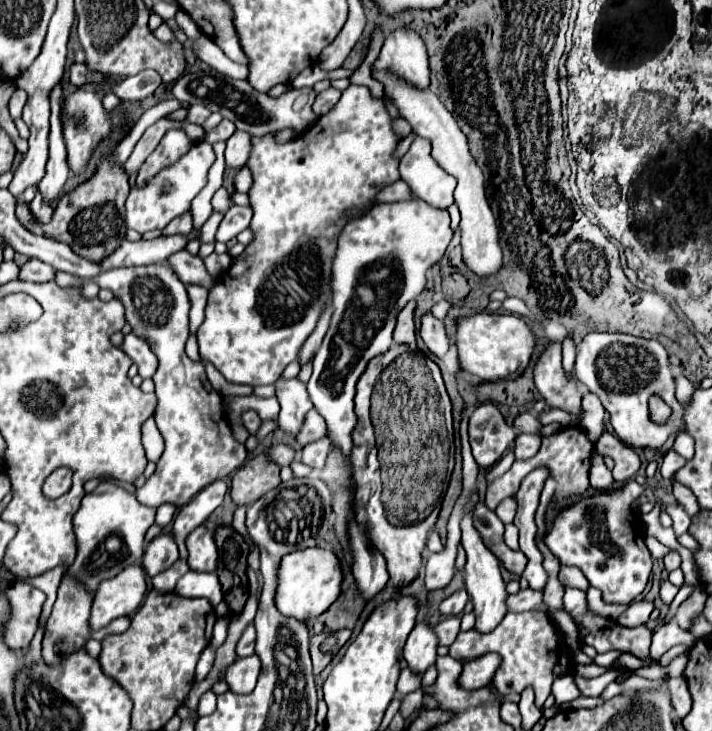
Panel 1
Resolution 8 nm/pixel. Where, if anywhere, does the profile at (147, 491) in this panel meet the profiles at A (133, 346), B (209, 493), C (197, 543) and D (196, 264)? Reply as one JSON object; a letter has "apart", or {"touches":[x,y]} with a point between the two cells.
{"A":{"touches":[150,350]},"B":{"touches":[199,492]},"C":"apart","D":{"touches":[175,273]}}

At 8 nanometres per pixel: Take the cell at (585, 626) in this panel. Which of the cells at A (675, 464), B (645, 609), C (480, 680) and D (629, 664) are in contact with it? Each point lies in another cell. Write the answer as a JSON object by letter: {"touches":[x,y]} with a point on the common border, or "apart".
{"A":"apart","B":{"touches":[628,626]},"C":"apart","D":{"touches":[636,657]}}

